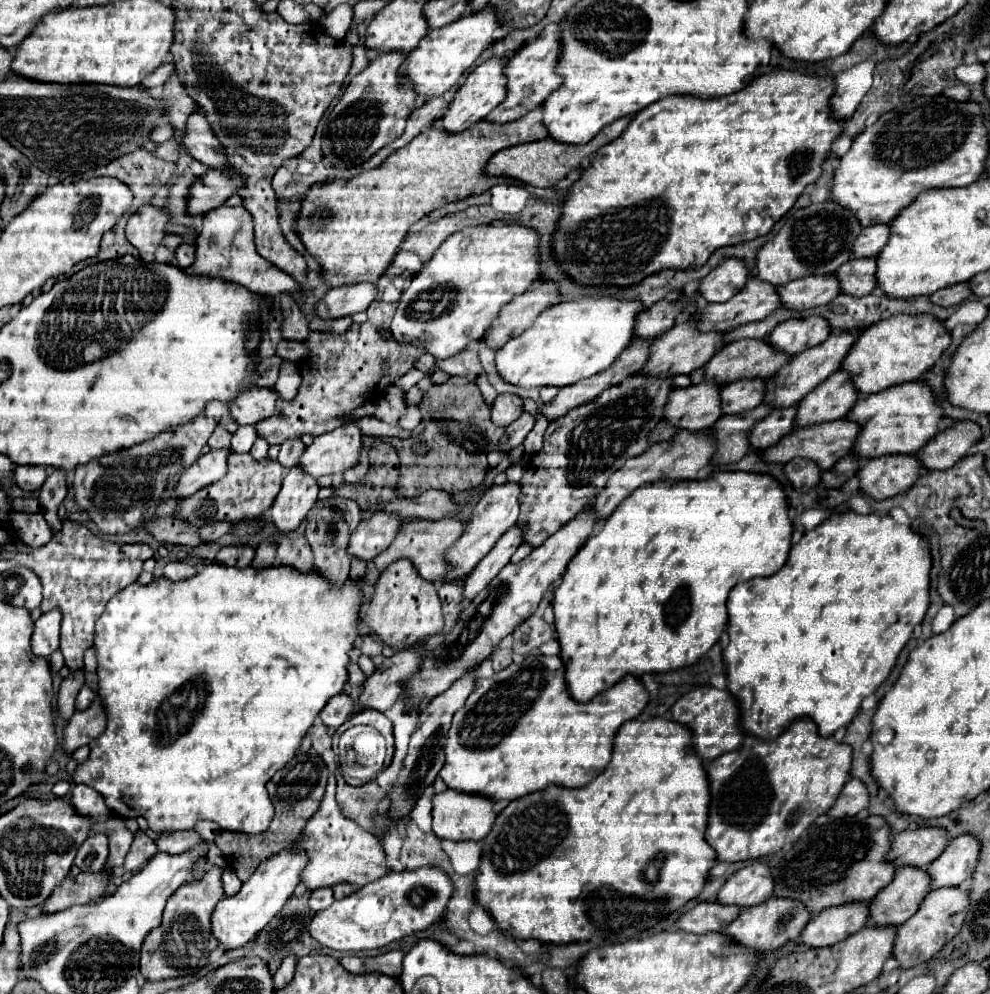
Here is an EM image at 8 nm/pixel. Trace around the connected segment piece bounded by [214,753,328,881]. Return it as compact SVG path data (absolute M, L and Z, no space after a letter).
M304 753L304 755L292 757L266 785L268 795L276 809L276 815L270 827L260 835L246 835L246 833L232 833L232 831L224 831L224 833L220 831L216 835L214 843L218 845L226 863L230 863L232 871L238 875L240 881L246 881L262 859L278 853L282 847L286 847L300 835L300 831L304 829L312 813L316 813L316 809L320 807L320 801L326 789L326 779L328 779L328 767L320 755Z

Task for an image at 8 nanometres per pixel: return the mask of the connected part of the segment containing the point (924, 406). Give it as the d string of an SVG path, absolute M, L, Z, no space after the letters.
M910 381L902 385L888 387L880 393L866 395L848 413L850 421L858 421L862 431L856 439L854 451L860 457L872 459L890 453L918 453L936 433L940 433L940 421L944 419L944 409L936 403L932 387L924 381Z

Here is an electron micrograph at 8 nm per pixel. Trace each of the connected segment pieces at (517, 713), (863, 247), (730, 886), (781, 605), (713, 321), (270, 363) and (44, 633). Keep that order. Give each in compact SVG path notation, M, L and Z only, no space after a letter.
M532 653L532 655L526 655L522 663L512 663L510 667L506 667L504 671L500 673L494 673L494 677L490 679L478 679L476 681L476 689L474 693L468 697L466 705L462 709L456 711L454 719L452 719L452 727L450 727L450 733L448 733L448 741L446 741L446 763L440 771L440 777L444 779L444 783L450 787L450 789L458 789L458 791L464 791L464 793L478 793L478 795L486 795L486 797L492 797L492 799L508 799L508 801L514 801L518 797L524 797L528 793L534 793L534 791L542 791L546 789L548 785L564 785L564 787L584 787L586 783L590 783L596 775L600 775L602 769L608 767L610 759L612 759L612 749L614 749L614 737L616 737L616 731L620 729L622 723L630 721L630 719L636 719L644 707L648 705L648 691L646 687L642 685L642 681L634 675L628 675L624 677L622 681L618 681L616 685L612 685L610 689L598 693L594 699L586 701L586 703L580 703L580 701L574 701L570 691L568 691L568 683L566 683L566 665L562 661L560 655L542 655L542 653Z
M868 225L854 241L854 257L876 257L890 237L890 225Z
M754 861L736 871L720 889L718 901L728 905L758 905L772 897L772 867L764 861Z
M844 511L844 513L832 513L816 529L806 531L804 537L792 547L786 565L778 573L774 573L770 577L756 577L754 581L738 583L730 591L730 597L728 597L730 643L724 649L724 661L726 661L728 691L740 701L740 707L742 707L744 731L748 731L756 737L776 737L788 723L792 723L794 719L798 719L802 715L812 717L814 723L818 725L818 731L824 737L832 735L838 727L848 725L860 711L862 701L868 695L872 695L884 683L884 679L890 675L900 651L912 637L914 627L918 623L922 623L922 619L928 611L928 605L930 605L930 569L932 569L930 541L924 535L916 533L910 525L898 525L892 521L890 515L878 515L878 513L860 515L854 511Z
M750 277L746 287L738 291L730 301L710 303L706 309L698 311L700 329L732 331L744 323L760 321L780 307L776 301L776 287L758 277Z
M278 355L268 357L268 359L262 359L260 365L258 365L260 379L258 379L256 385L258 387L274 387L276 385L276 379L278 379L280 365L282 365L282 357L278 357Z
M52 609L48 613L42 613L42 617L36 619L34 633L32 633L32 651L34 651L34 655L50 657L58 649L60 623L62 623L60 609Z

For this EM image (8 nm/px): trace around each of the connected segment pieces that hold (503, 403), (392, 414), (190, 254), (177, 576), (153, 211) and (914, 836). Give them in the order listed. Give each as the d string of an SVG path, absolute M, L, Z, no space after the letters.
M502 393L492 403L492 421L498 427L508 427L512 421L516 421L524 413L522 399L512 393Z
M388 387L386 393L378 401L378 409L376 409L374 417L388 423L388 425L398 425L400 417L406 411L408 411L406 391L402 391L400 387Z
M180 243L176 249L176 261L182 269L190 267L194 263L194 245L190 243Z
M170 561L170 563L164 567L164 577L174 579L174 581L192 577L194 573L196 573L196 567L190 565L188 561Z
M142 205L130 217L126 225L128 241L138 247L140 253L154 253L154 249L168 235L166 225L170 223L170 211L156 205Z
M940 827L904 829L892 837L888 859L896 865L928 867L928 863L936 861L938 853L948 847L948 841L948 831Z

